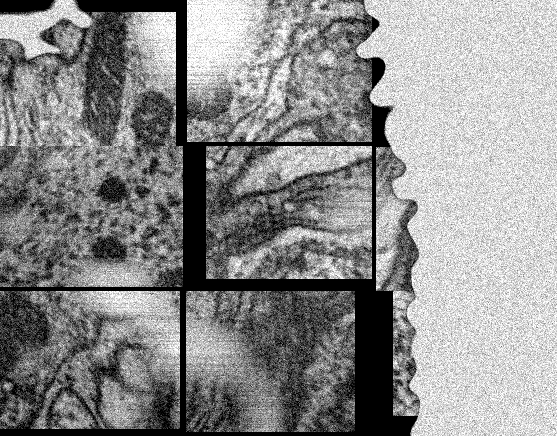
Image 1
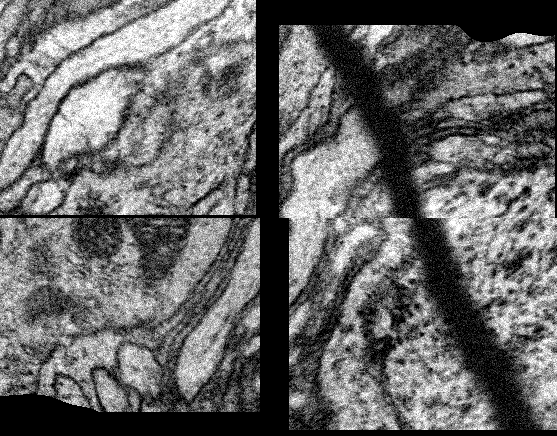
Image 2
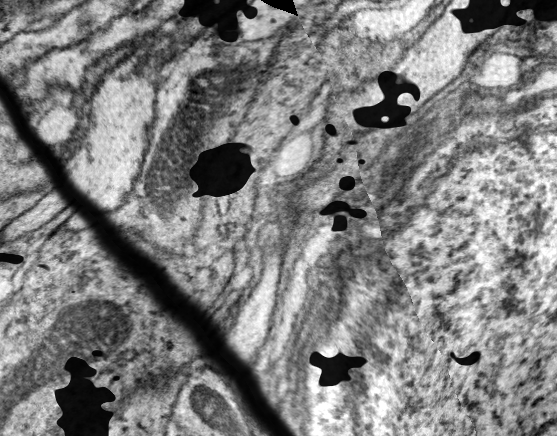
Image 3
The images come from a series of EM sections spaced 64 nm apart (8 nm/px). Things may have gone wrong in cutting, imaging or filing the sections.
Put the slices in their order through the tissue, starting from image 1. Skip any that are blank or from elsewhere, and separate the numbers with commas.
1, 2, 3

